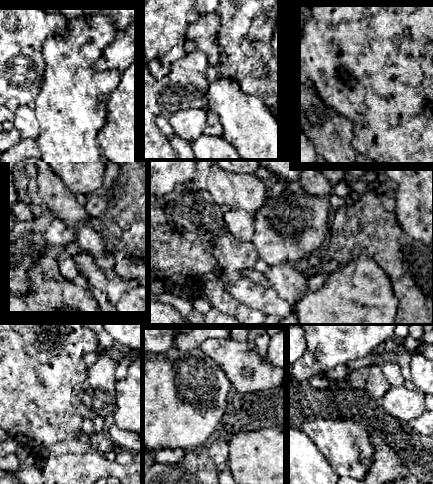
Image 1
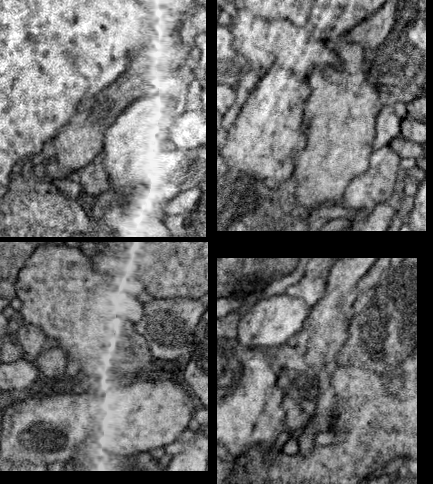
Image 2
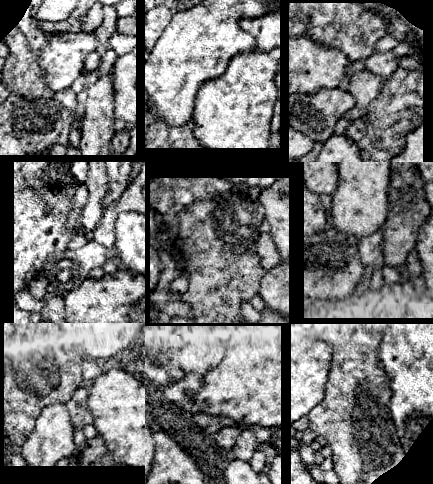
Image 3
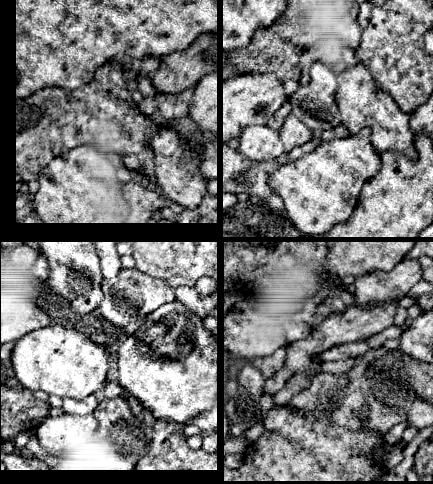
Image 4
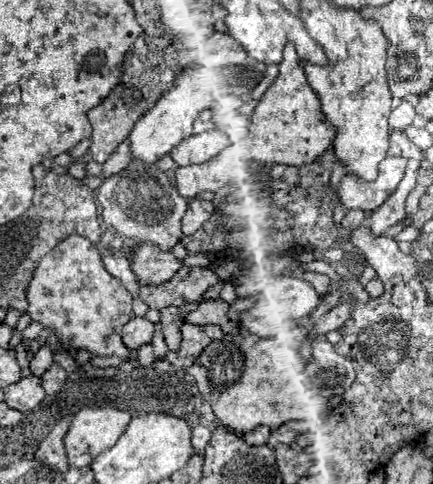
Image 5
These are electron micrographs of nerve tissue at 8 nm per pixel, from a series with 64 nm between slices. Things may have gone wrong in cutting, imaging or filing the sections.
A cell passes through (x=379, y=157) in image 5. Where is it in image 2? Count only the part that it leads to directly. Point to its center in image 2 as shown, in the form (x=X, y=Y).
(x=339, y=118)

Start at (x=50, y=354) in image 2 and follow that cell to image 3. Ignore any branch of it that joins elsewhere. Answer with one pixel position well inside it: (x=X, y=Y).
(x=225, y=436)

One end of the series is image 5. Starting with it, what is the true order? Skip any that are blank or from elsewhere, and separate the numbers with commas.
5, 1, 3, 4, 2

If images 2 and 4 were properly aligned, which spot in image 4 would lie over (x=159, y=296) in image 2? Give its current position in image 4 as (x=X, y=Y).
(x=138, y=266)

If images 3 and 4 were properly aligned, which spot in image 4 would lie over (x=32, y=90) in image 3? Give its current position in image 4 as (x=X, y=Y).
(x=415, y=372)

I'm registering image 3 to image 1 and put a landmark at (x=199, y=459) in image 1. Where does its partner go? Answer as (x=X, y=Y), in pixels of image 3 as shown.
(x=75, y=362)

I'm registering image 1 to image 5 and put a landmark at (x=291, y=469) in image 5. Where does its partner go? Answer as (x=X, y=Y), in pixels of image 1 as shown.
(x=133, y=479)

